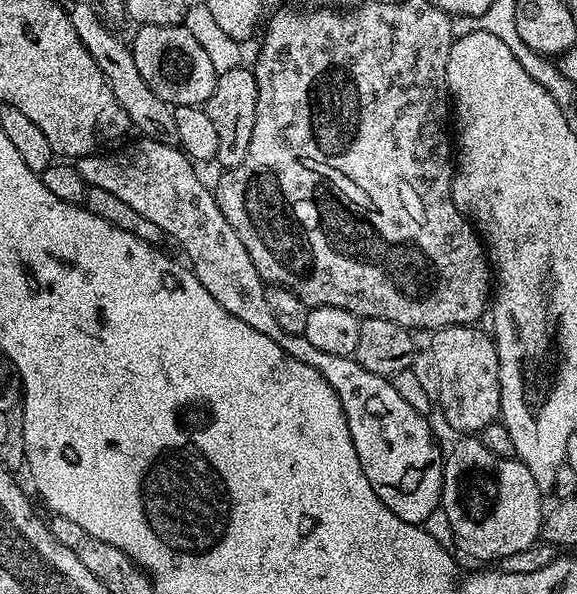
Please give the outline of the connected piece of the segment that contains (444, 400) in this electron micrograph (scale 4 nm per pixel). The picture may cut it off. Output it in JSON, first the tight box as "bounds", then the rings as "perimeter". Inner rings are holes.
{"bounds":[431,325,501,433],"perimeter":[[[462,325],[460,327],[441,327],[432,332],[431,350],[435,361],[439,361],[439,411],[445,414],[445,419],[454,427],[457,433],[479,433],[489,423],[498,422],[501,413],[501,386],[499,385],[499,357],[493,336],[488,330],[480,331],[477,325]]]}

